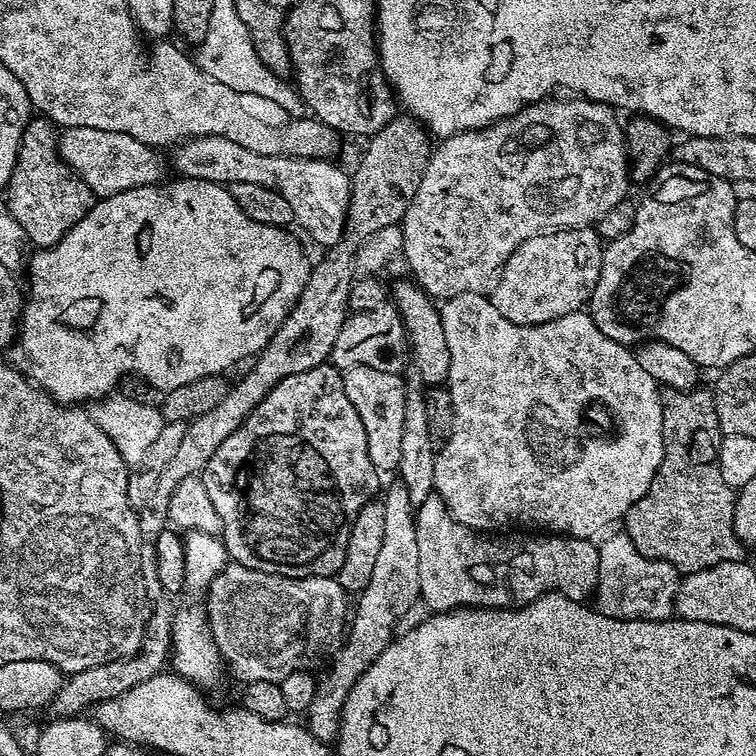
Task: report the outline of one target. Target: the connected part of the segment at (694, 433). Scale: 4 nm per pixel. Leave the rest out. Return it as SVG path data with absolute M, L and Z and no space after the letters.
M697 386L690 392L674 390L673 388L664 388L660 394L660 405L662 406L662 442L664 443L662 462L658 466L658 470L650 482L650 490L646 490L646 494L642 494L642 498L638 498L638 502L634 502L634 506L630 506L630 510L624 515L622 521L623 531L628 533L630 542L634 542L634 546L642 555L646 558L670 562L676 568L677 573L680 574L706 570L710 566L718 566L722 562L734 562L735 560L743 561L745 559L744 555L746 555L746 549L744 543L734 534L736 492L722 478L722 470L718 470L718 450L720 449L720 438L722 433L718 426L715 395L713 395L709 389L707 392L707 390L704 389L704 386Z

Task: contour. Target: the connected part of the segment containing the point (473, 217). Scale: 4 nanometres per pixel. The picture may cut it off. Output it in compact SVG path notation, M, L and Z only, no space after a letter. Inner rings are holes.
M572 98L569 104L552 104L553 102L541 102L539 104L529 104L528 107L522 109L521 112L516 112L513 116L508 116L505 120L499 120L496 124L490 124L486 128L478 128L475 132L460 132L456 136L449 136L443 141L444 144L440 149L433 151L428 157L428 165L426 166L426 174L422 174L422 186L418 186L418 194L414 194L414 202L406 210L402 221L404 230L404 247L402 249L403 259L408 259L408 264L413 268L414 279L429 296L433 298L447 298L450 296L457 296L463 292L483 292L487 293L489 290L495 288L496 283L500 280L499 271L504 267L504 263L510 258L510 254L514 254L514 250L518 250L518 246L522 246L522 242L526 242L535 236L541 236L544 232L551 232L561 228L587 228L595 225L612 207L618 206L620 200L625 199L629 195L630 189L630 161L628 158L628 143L624 141L624 124L619 120L617 109L613 108L611 104L597 104L594 100L586 100L583 98Z

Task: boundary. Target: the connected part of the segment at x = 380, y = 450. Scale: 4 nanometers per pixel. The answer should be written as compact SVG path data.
M354 366L344 372L346 398L354 402L358 418L362 418L362 430L366 430L366 446L370 450L370 462L377 472L395 473L402 458L402 424L406 418L406 380L399 372L374 370L374 366Z

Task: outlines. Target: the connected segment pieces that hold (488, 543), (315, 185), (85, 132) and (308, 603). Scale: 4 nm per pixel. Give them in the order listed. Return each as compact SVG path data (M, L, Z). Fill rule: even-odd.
M438 494L428 496L415 513L420 600L425 604L423 607L433 613L449 612L455 608L525 608L531 600L547 592L560 592L566 598L584 602L595 593L600 550L591 539L559 534L512 534L509 540L491 540L491 535L467 528L455 520Z
M193 136L190 140L185 140L171 149L172 160L170 156L170 164L177 168L179 175L184 178L191 178L194 180L205 180L206 182L214 182L215 184L222 184L225 186L239 186L242 184L253 184L254 186L266 186L270 190L274 190L278 194L282 194L282 198L286 198L286 202L290 202L290 210L294 210L296 215L295 223L301 224L318 243L323 246L331 246L339 242L341 236L344 234L344 223L348 221L348 203L352 198L352 181L349 173L343 172L338 165L332 164L331 159L326 160L307 160L301 156L275 156L274 154L254 154L254 150L246 150L246 146L238 146L238 142L230 142L230 138L222 138L221 136Z
M74 126L59 133L60 156L90 186L93 197L103 198L122 194L122 190L134 190L138 186L159 184L165 179L166 160L159 156L150 144L130 138L130 134L118 134L114 130L94 130L94 126Z
M229 562L207 584L206 594L208 631L231 675L233 672L241 682L279 684L290 674L312 670L315 664L323 665L344 643L350 600L336 576L290 578L266 574L262 570L250 570L250 566Z

